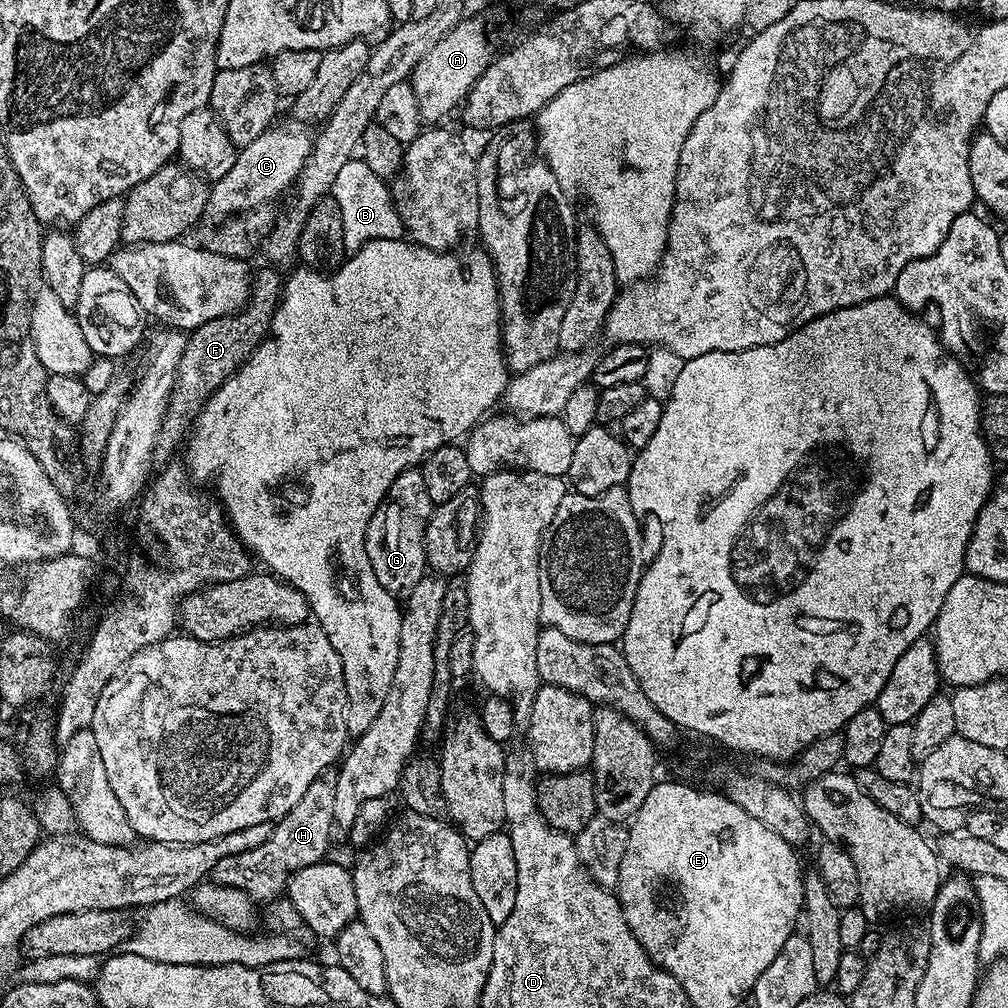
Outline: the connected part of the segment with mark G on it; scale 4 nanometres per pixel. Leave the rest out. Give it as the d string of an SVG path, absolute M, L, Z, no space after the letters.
M419 467L408 468L390 482L390 490L374 510L368 523L364 545L374 566L374 575L378 582L397 598L403 597L426 575L424 558L424 531L433 510L430 494L426 494L426 482L422 482Z

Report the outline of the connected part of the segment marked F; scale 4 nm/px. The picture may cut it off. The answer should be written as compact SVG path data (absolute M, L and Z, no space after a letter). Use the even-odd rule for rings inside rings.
M267 267L253 275L252 295L239 312L232 316L211 319L210 322L203 323L187 335L184 352L179 360L175 385L157 434L155 459L170 457L179 442L181 445L205 401L220 388L222 382L228 380L240 368L249 354L271 331L272 316L276 312L282 276L276 273L279 271L275 267Z

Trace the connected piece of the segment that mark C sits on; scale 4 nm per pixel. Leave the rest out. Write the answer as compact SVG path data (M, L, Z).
M299 118L281 119L267 128L250 146L239 149L234 166L224 177L218 178L208 189L207 219L223 222L230 216L250 212L253 208L271 205L275 196L291 189L299 176L306 158L312 153L313 133L308 133L309 125Z

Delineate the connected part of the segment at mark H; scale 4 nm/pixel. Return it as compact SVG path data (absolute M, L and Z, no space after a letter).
M318 778L313 782L310 790L302 794L302 802L275 821L272 836L266 842L254 846L254 850L242 850L242 854L230 854L222 858L222 862L214 866L211 883L242 890L254 902L275 901L285 891L286 881L292 873L321 863L328 856L328 834L334 828L334 790L332 784L326 781Z

